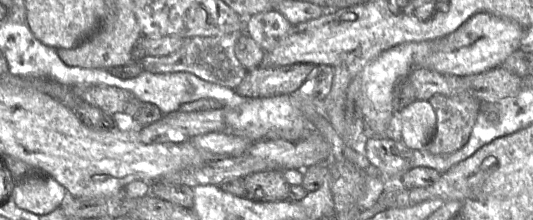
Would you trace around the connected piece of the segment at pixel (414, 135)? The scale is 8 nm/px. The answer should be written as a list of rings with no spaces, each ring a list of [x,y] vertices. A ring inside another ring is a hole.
[[[415,100],[399,109],[401,140],[414,149],[424,148],[436,127],[436,114],[428,100]]]

